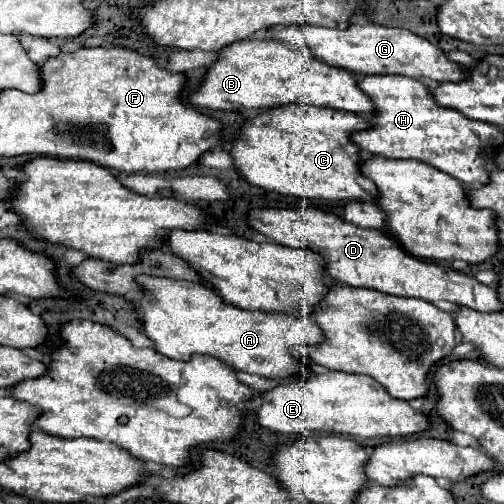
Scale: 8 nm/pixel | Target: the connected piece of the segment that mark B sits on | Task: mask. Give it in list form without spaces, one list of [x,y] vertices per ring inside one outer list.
[[[256,38],[234,42],[220,52],[220,60],[210,66],[202,86],[190,96],[190,104],[234,112],[268,110],[286,104],[308,104],[354,114],[374,114],[372,100],[360,90],[352,72],[318,60],[306,46],[294,48],[278,40]]]

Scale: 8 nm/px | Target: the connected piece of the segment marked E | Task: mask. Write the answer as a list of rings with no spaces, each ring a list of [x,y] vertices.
[[[328,372],[312,374],[302,382],[288,382],[276,386],[262,396],[262,408],[256,410],[260,426],[282,434],[344,434],[358,438],[408,438],[430,428],[430,420],[420,410],[414,410],[408,402],[392,398],[384,386],[376,380],[346,374]]]

